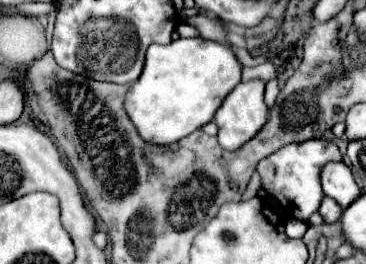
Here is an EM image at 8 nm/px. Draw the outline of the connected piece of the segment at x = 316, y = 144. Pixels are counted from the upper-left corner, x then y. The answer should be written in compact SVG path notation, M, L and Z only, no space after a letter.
M316 139L316 141L286 145L286 147L278 149L276 153L264 157L258 163L258 173L262 177L262 187L266 191L274 193L274 197L276 197L276 201L282 207L284 213L298 217L302 221L308 221L310 215L300 215L300 213L306 213L314 205L322 203L324 193L322 193L322 187L320 187L320 173L322 173L322 167L330 161L342 161L338 147L332 141Z

